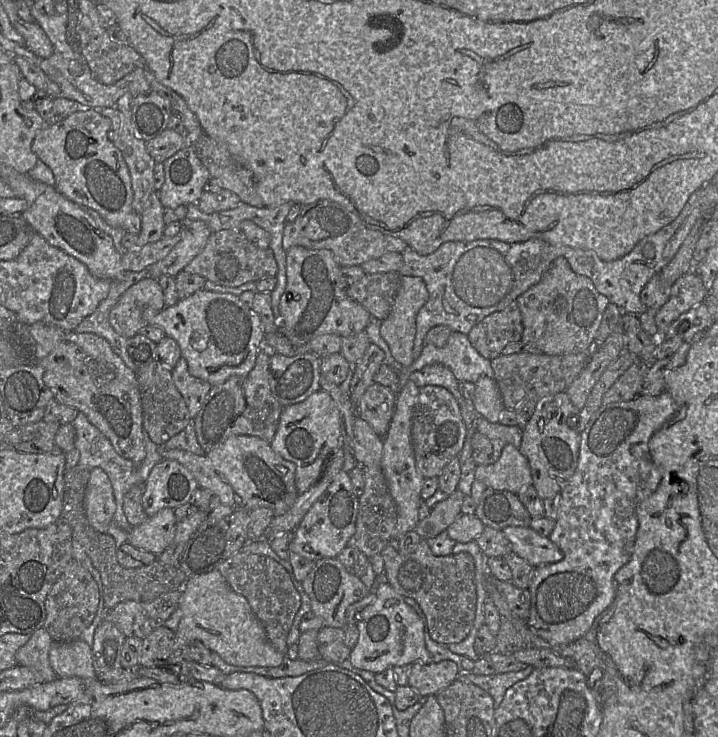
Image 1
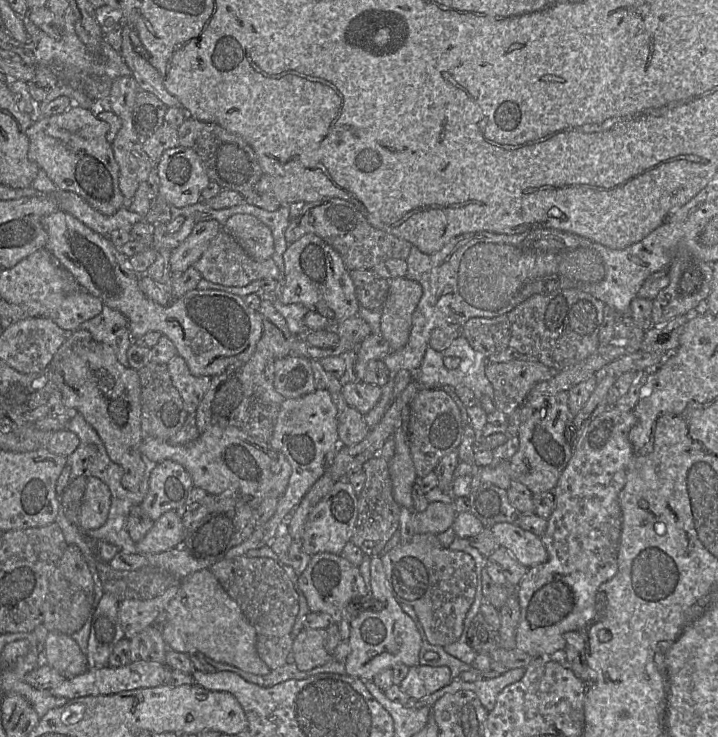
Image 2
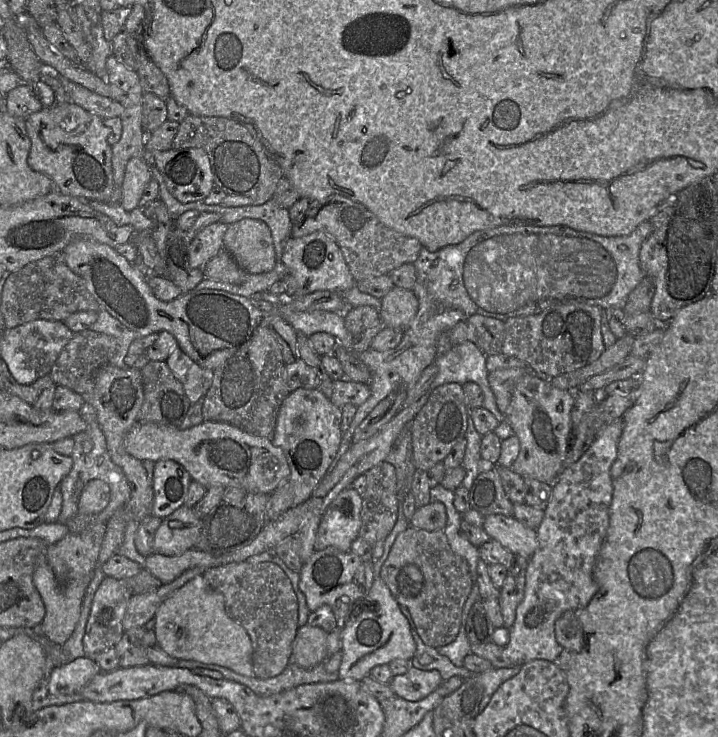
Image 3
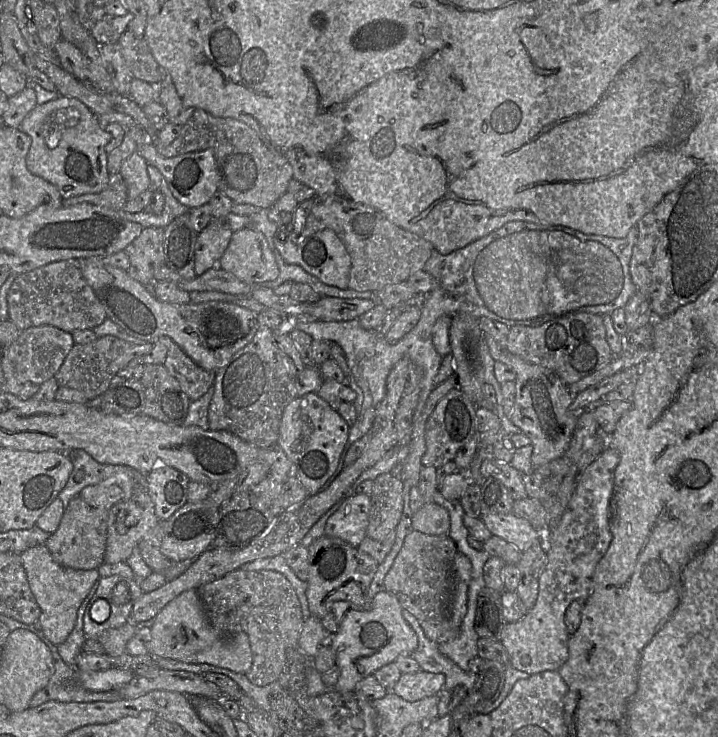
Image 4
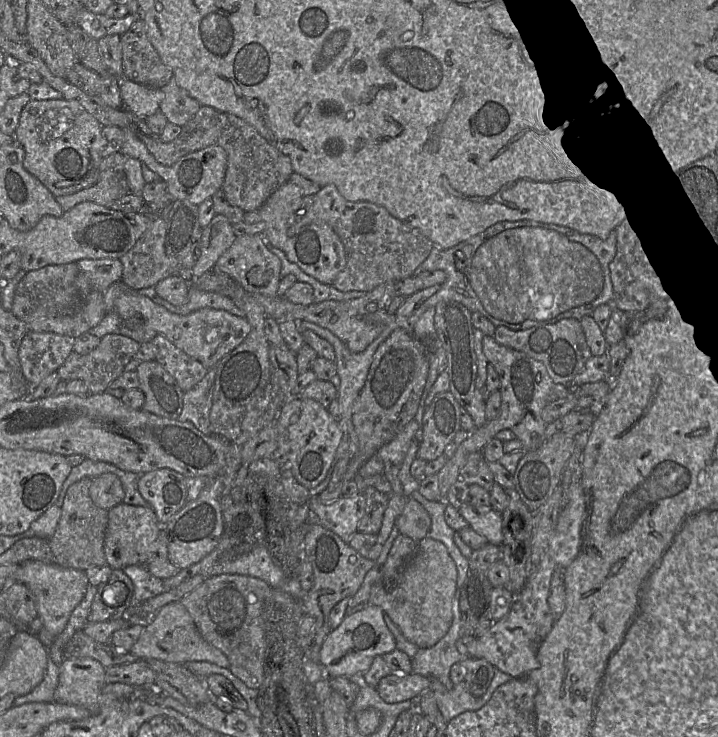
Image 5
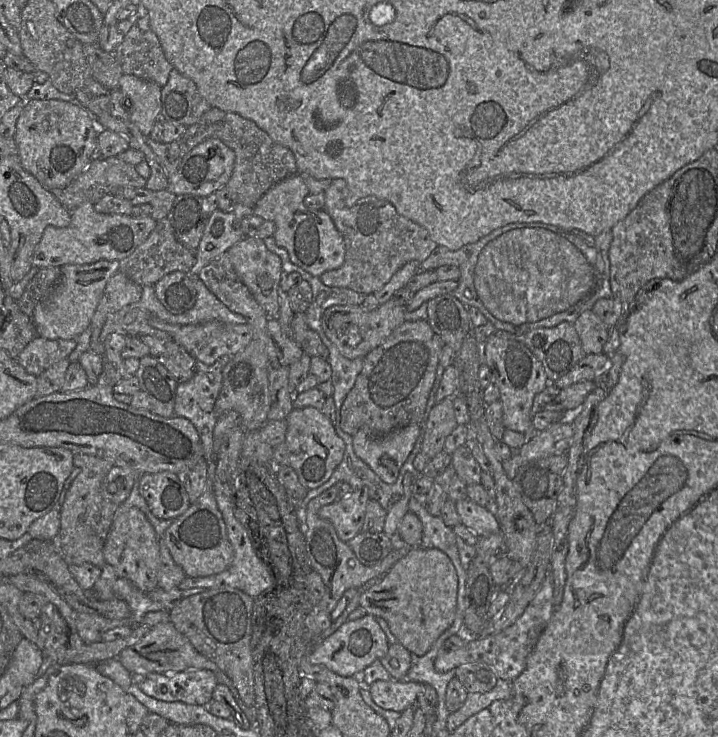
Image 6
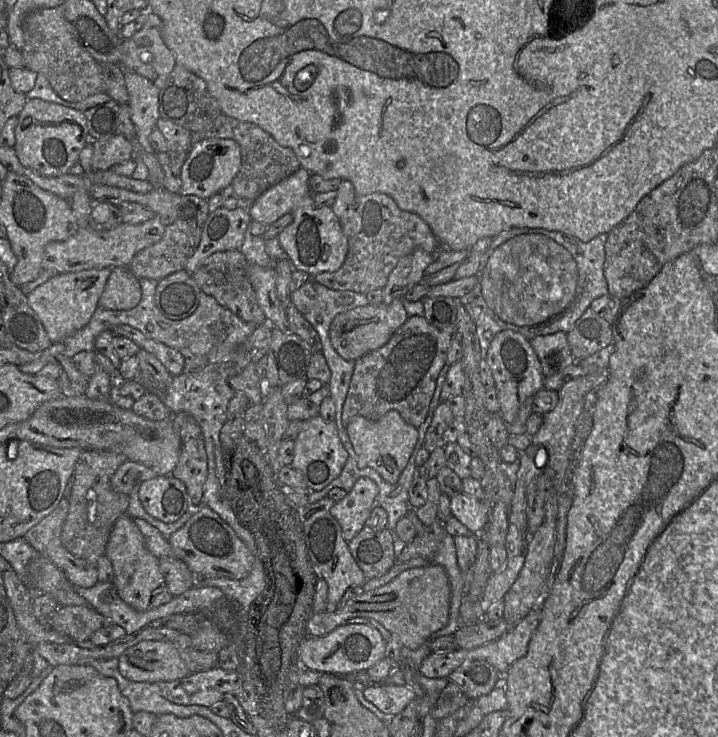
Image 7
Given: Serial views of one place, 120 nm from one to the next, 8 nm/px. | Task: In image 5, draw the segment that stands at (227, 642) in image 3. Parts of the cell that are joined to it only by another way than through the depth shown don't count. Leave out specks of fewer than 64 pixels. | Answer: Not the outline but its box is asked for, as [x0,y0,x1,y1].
[129,601,230,669]

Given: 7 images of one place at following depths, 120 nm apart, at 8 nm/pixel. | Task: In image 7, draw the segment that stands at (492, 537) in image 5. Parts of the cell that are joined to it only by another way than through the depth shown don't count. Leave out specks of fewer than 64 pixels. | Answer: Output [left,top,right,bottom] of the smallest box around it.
[451,492,490,534]

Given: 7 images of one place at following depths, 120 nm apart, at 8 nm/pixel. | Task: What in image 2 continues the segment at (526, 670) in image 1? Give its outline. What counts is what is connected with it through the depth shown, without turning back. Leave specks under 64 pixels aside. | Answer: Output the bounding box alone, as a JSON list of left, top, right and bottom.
[412,667,525,711]

